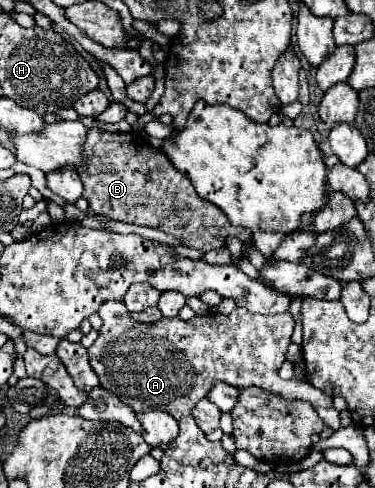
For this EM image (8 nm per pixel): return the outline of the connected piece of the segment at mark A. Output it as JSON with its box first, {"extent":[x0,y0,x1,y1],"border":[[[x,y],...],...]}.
{"extent":[88,303,340,431],"border":[[[104,303],[98,311],[104,325],[100,329],[98,339],[94,345],[88,348],[89,362],[94,373],[100,379],[100,385],[108,391],[112,391],[122,403],[126,403],[134,411],[146,411],[146,409],[162,409],[174,415],[174,419],[186,417],[192,413],[198,399],[206,397],[210,393],[210,387],[214,381],[228,383],[232,387],[262,387],[264,391],[270,391],[274,395],[282,395],[282,399],[302,399],[308,401],[316,413],[324,419],[328,427],[334,431],[340,427],[338,411],[332,405],[332,399],[318,391],[308,381],[284,380],[278,377],[280,365],[286,361],[286,349],[290,345],[290,335],[294,331],[294,319],[290,313],[286,315],[260,315],[250,313],[246,309],[236,307],[228,317],[220,313],[208,313],[208,315],[194,315],[190,321],[184,321],[180,317],[174,319],[158,319],[154,323],[136,323],[130,315],[124,303]]]}

